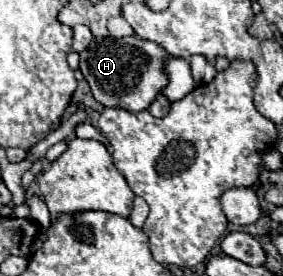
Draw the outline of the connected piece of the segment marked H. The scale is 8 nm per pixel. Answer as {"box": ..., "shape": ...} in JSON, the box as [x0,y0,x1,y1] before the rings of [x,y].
{"box":[79,36,167,114],"shape":[[[125,36],[117,40],[105,38],[101,42],[93,40],[89,48],[81,52],[79,68],[89,82],[97,102],[137,114],[141,110],[147,110],[155,96],[167,84],[167,76],[163,72],[163,58],[167,56],[167,50],[163,50],[159,44],[137,36]]]}

